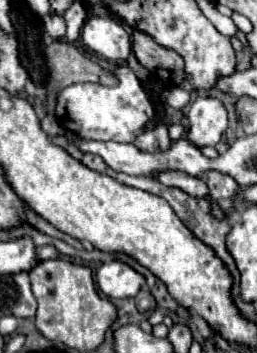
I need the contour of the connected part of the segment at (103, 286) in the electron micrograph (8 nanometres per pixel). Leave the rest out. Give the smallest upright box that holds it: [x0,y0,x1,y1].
[96,261,144,297]

